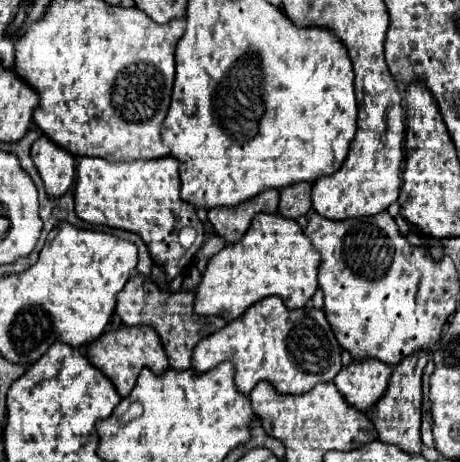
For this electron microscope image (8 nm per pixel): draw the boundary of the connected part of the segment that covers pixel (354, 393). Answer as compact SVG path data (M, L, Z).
M353 360L333 382L351 406L365 412L383 396L391 372L393 368L381 360Z

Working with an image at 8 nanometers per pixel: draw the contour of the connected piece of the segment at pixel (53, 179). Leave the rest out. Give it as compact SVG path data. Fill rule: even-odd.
M39 136L31 148L31 158L45 182L45 190L51 198L65 194L75 182L75 156L55 148L45 136Z

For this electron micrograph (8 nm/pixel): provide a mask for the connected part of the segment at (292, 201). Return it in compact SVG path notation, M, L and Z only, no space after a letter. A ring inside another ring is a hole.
M299 182L291 184L281 190L281 202L279 202L279 214L283 218L299 218L307 216L311 210L311 182Z

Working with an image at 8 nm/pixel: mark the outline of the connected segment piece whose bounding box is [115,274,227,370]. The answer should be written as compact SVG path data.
M135 274L127 280L125 288L117 294L117 308L115 312L121 316L123 324L147 324L153 326L163 342L163 348L169 356L171 368L187 370L191 368L193 348L199 340L207 338L209 334L221 330L227 322L221 316L199 316L193 312L193 294L191 292L163 292L159 286L143 274Z

